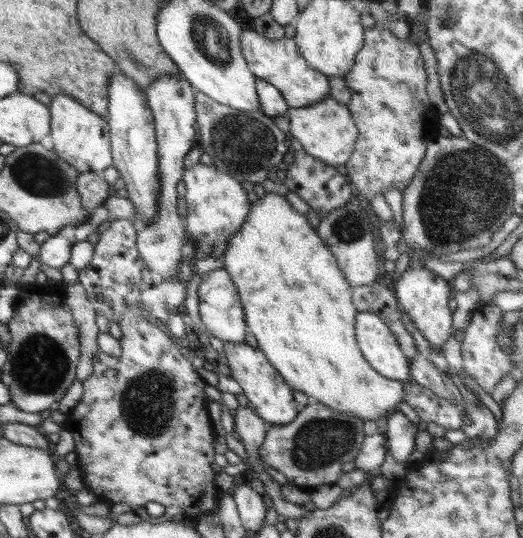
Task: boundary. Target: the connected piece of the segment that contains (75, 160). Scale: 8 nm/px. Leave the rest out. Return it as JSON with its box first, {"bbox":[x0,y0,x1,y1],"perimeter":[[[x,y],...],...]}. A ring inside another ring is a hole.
{"bbox":[47,93,113,174],"perimeter":[[[64,93],[52,98],[50,110],[51,133],[47,139],[60,159],[70,163],[80,174],[88,171],[102,174],[107,167],[113,165],[108,122],[102,115],[98,115],[85,105],[80,105],[76,99]]]}

